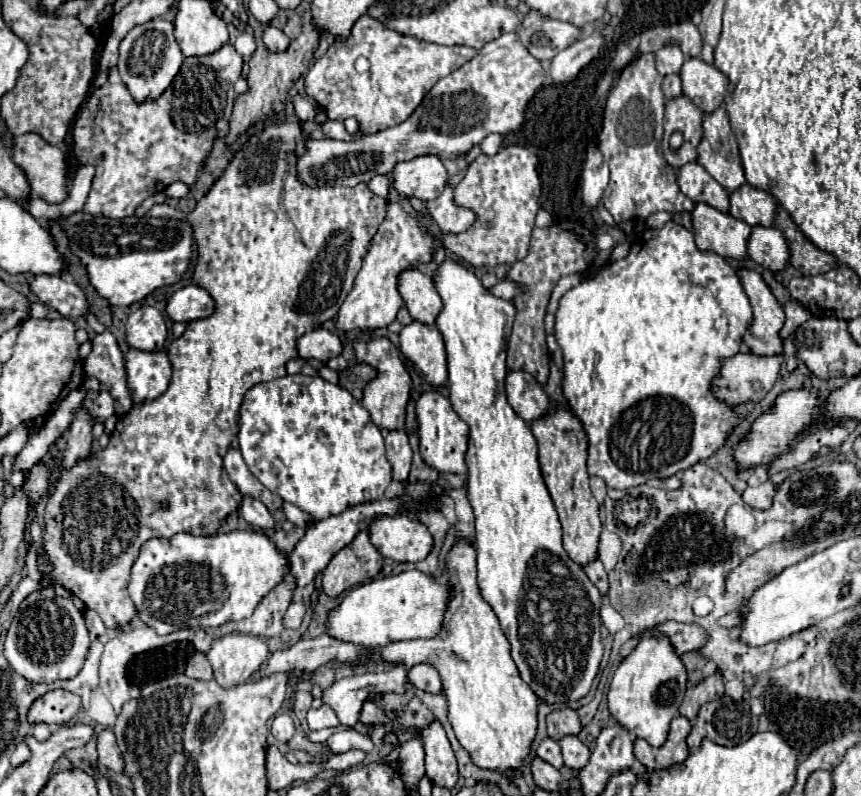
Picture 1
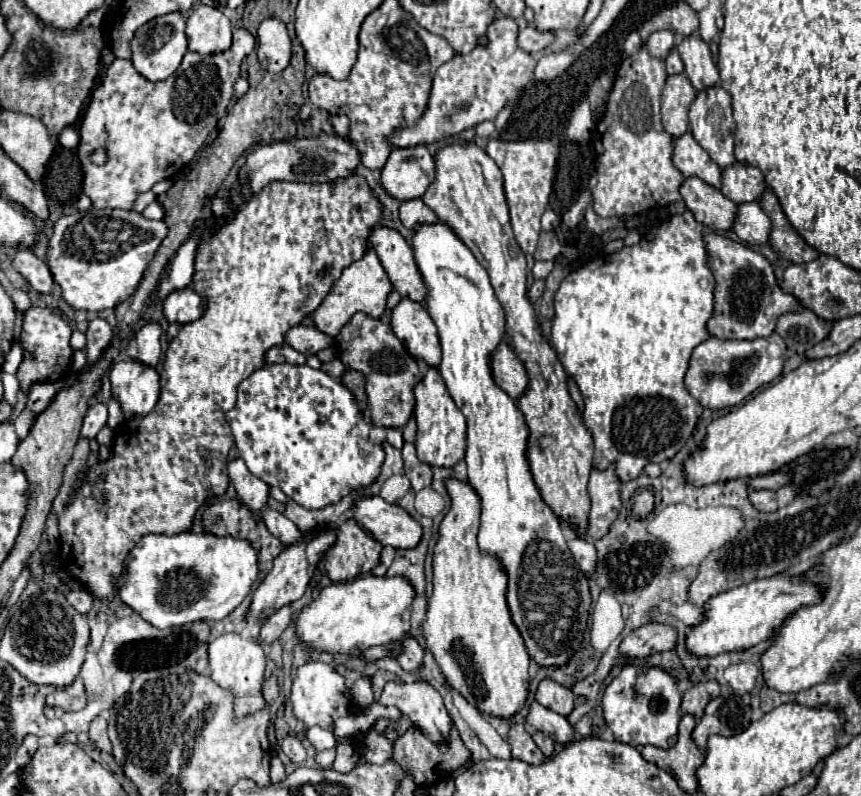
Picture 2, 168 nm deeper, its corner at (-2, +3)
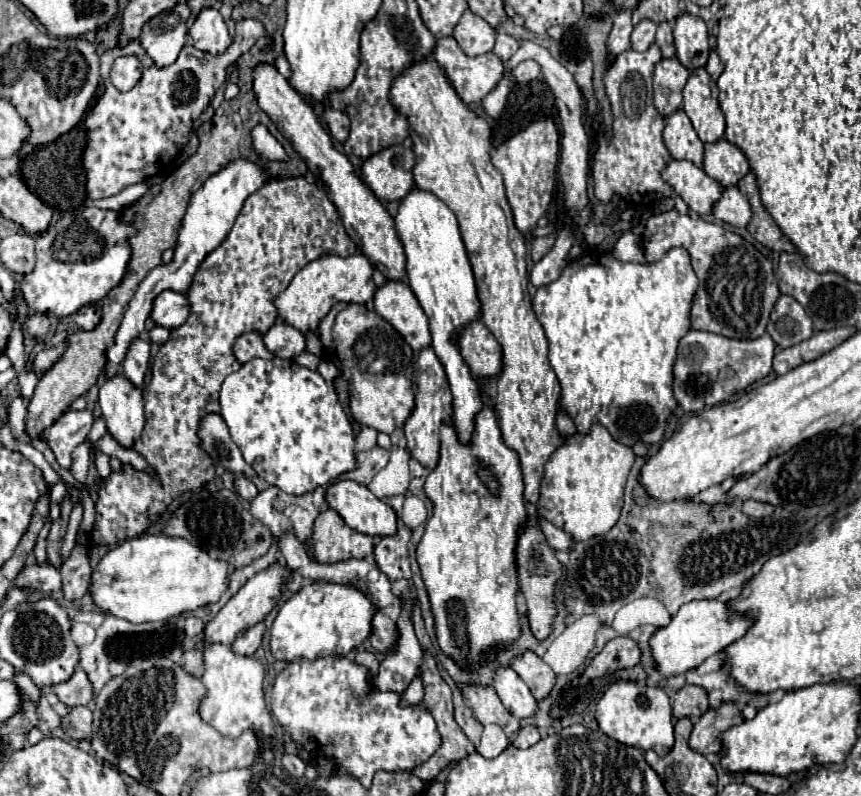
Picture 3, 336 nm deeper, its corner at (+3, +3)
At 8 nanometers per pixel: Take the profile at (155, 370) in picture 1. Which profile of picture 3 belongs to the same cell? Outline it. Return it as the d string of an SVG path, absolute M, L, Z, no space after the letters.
M117 373L99 387L99 405L107 421L107 431L119 445L131 447L145 425L143 389Z

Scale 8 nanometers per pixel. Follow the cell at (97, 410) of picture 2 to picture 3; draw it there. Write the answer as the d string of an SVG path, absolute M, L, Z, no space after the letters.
M67 411L57 419L47 431L45 441L57 457L57 463L63 469L71 467L71 451L83 443L91 431L95 417L91 411Z

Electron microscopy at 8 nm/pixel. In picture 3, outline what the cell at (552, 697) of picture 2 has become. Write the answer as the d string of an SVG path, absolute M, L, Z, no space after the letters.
M527 651L521 659L515 659L513 669L527 683L537 701L543 701L555 687L555 673L531 651Z

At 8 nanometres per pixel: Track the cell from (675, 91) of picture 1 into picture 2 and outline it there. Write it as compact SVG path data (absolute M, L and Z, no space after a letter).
M672 49L664 61L666 61L666 73L668 75L676 75L676 73L682 73L684 71L682 59L680 59L680 55L678 55L676 49Z

